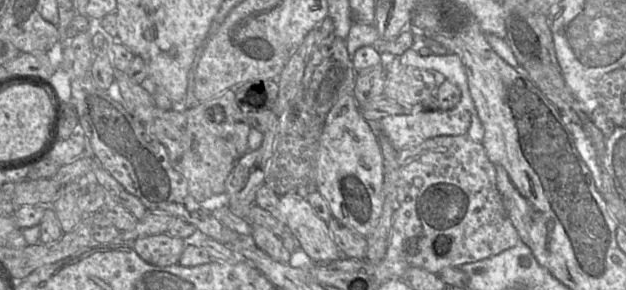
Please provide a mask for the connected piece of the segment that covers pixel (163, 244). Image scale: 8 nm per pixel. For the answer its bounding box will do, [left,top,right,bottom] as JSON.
[133,233,185,266]

